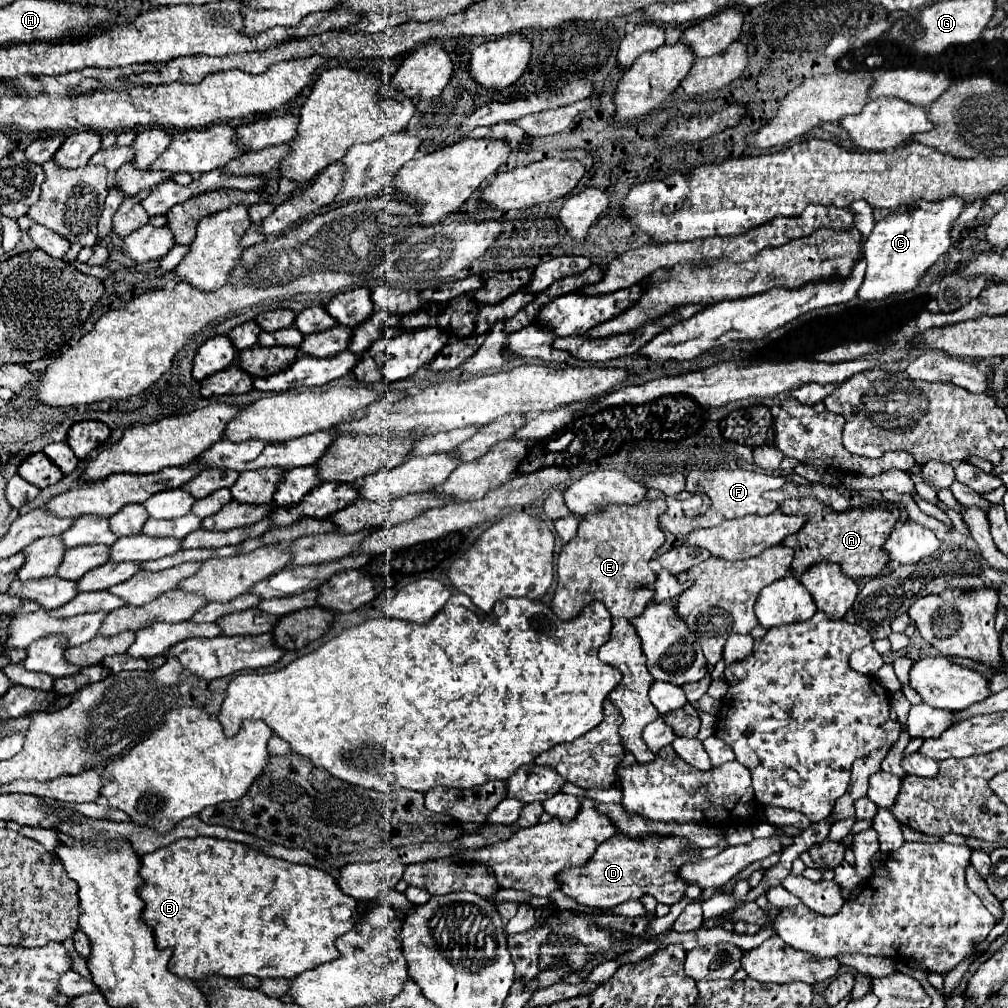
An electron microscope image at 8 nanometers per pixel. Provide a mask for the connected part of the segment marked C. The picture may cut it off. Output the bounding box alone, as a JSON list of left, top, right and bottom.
[858,197,964,301]

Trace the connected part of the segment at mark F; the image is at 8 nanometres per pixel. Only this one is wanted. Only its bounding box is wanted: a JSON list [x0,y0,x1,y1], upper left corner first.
[660,469,786,535]

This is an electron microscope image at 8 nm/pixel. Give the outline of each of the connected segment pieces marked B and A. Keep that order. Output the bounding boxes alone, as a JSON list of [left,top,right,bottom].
[[138,837,358,981],[780,497,900,577]]

